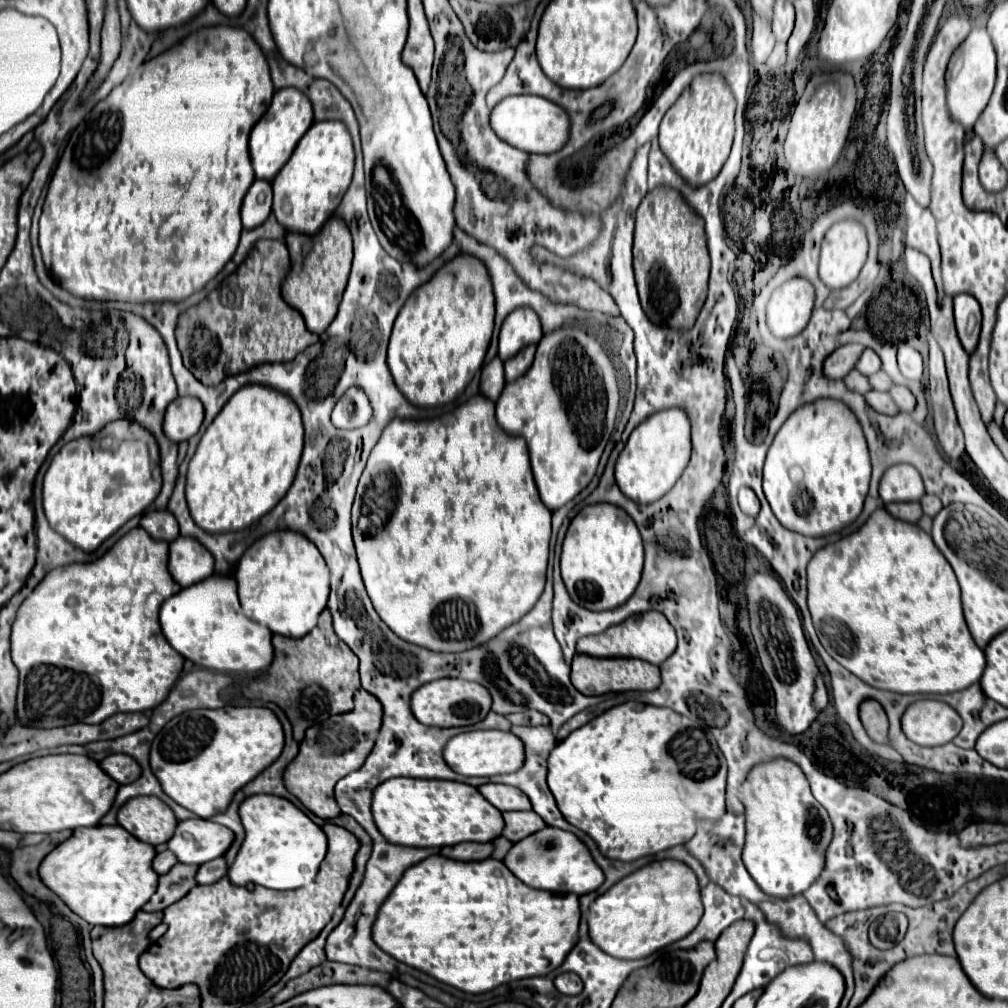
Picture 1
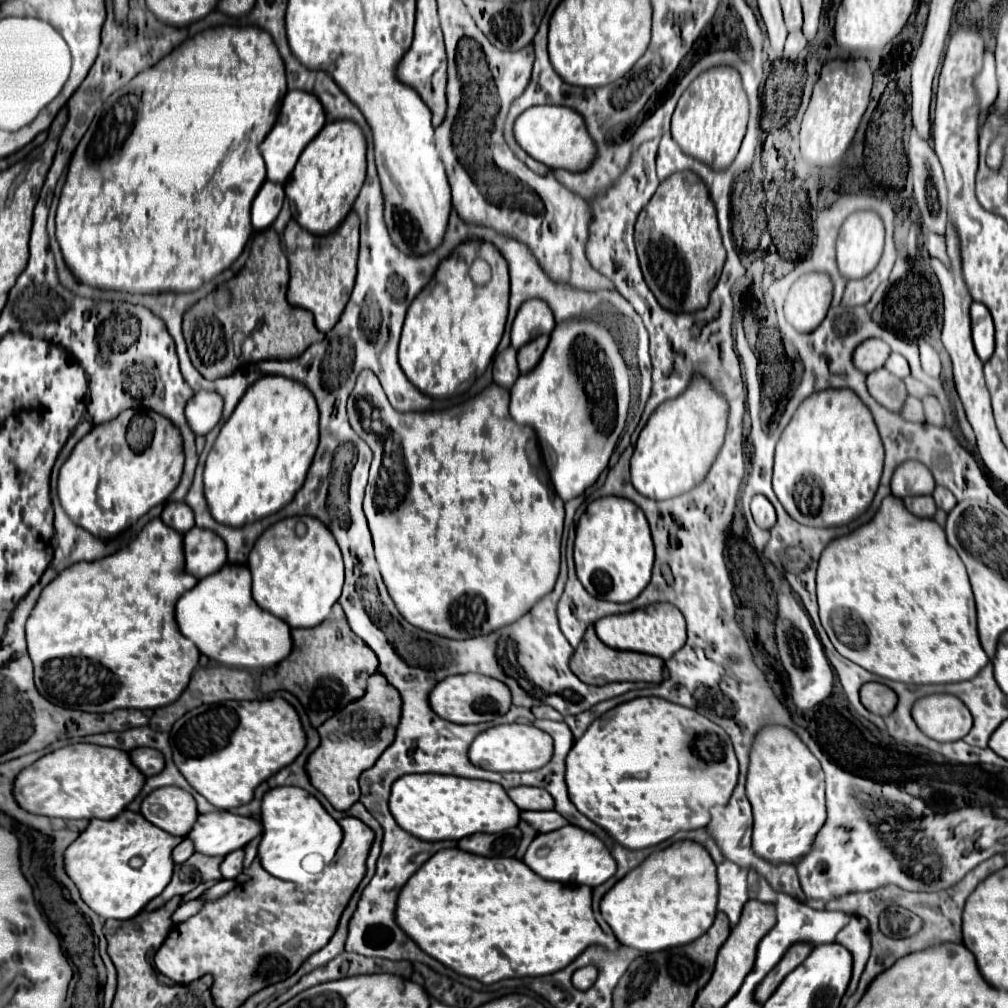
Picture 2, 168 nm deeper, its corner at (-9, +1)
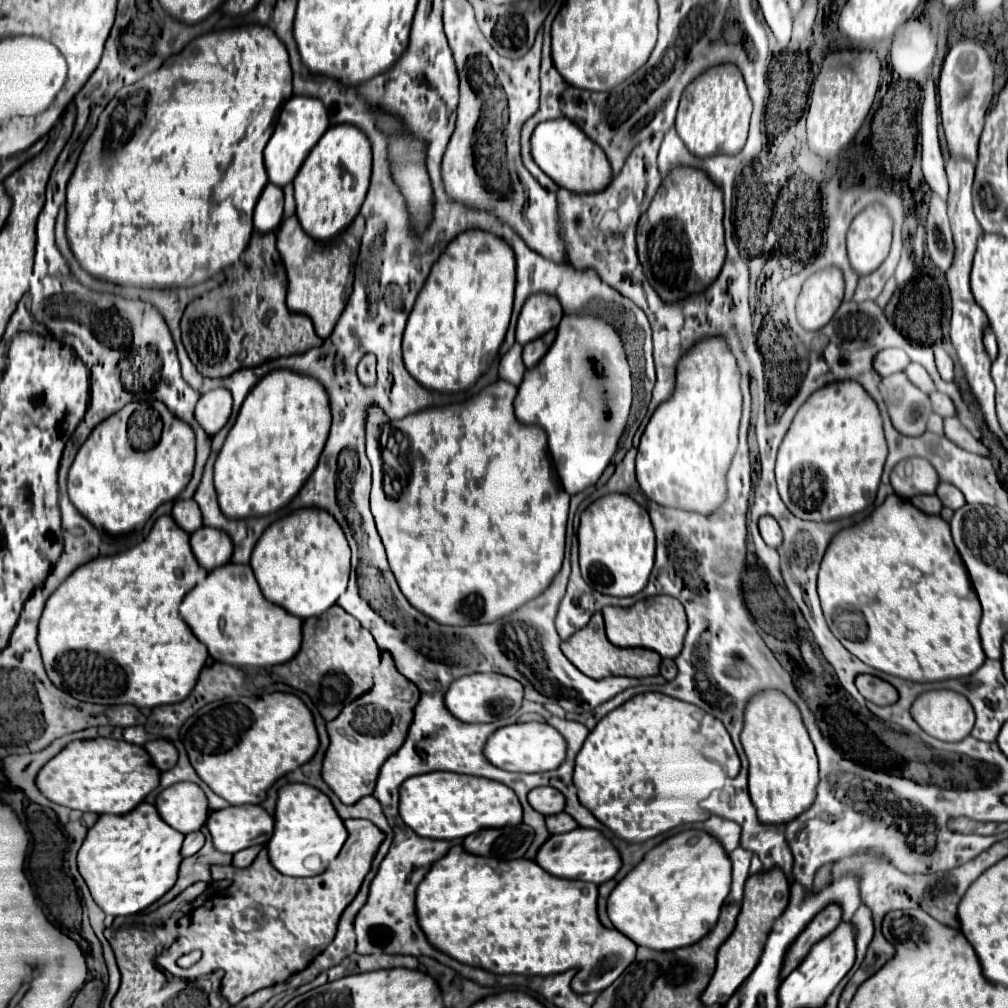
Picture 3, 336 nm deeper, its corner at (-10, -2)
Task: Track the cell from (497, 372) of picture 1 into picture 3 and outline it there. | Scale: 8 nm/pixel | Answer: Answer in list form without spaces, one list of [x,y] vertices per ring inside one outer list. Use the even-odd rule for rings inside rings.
[[[514,343],[510,347],[510,351],[500,359],[500,367],[498,367],[498,375],[500,379],[512,383],[512,385],[520,385],[522,377],[524,377],[524,363],[522,363],[522,345]]]

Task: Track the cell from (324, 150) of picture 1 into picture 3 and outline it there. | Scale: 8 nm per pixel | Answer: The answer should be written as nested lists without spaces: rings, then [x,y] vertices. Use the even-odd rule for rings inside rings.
[[[348,123],[330,127],[312,147],[294,179],[296,217],[302,229],[318,241],[326,241],[346,229],[358,215],[370,185],[372,151],[366,135]]]

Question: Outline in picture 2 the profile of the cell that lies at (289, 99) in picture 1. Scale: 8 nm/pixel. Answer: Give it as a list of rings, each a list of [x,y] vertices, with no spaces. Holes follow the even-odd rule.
[[[303,90],[287,92],[287,96],[283,98],[283,104],[281,104],[281,114],[279,114],[273,130],[267,134],[267,138],[261,144],[261,154],[267,164],[267,180],[285,184],[289,174],[295,168],[299,154],[319,134],[319,130],[323,126],[325,126],[325,110],[313,94],[303,92]]]

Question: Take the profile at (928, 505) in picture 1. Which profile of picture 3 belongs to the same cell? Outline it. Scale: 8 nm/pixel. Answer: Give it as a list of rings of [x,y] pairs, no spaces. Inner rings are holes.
[[[940,483],[938,489],[936,489],[936,495],[938,495],[938,499],[942,501],[944,507],[950,507],[954,511],[960,509],[966,503],[964,495],[954,485],[950,485],[950,483]]]

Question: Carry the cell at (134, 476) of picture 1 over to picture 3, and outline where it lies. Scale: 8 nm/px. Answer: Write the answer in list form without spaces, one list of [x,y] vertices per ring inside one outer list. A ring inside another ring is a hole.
[[[126,405],[118,413],[110,415],[106,421],[102,421],[90,433],[90,437],[84,441],[84,445],[78,449],[78,455],[76,455],[70,471],[68,471],[68,497],[70,497],[72,505],[102,533],[112,533],[112,535],[128,533],[128,531],[144,525],[150,519],[150,515],[156,511],[158,505],[178,499],[178,495],[182,493],[182,489],[188,485],[188,481],[192,477],[194,433],[192,433],[190,425],[186,425],[184,421],[174,417],[166,409],[166,405],[164,405],[164,413],[162,411],[158,411],[158,413],[160,413],[160,419],[164,423],[162,437],[160,437],[158,445],[154,445],[148,451],[136,451],[130,445],[130,439],[126,433],[128,419],[130,419],[130,405]]]

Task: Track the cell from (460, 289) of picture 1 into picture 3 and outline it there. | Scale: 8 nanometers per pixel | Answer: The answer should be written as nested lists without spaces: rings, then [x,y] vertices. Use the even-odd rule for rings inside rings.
[[[464,231],[460,233],[440,259],[434,263],[416,305],[408,317],[408,325],[404,331],[402,351],[404,351],[404,365],[408,373],[422,383],[430,391],[446,391],[456,393],[462,389],[472,387],[480,377],[480,361],[486,353],[496,353],[504,341],[510,315],[512,315],[512,301],[514,301],[514,253],[506,245],[504,239],[486,233],[486,231]]]

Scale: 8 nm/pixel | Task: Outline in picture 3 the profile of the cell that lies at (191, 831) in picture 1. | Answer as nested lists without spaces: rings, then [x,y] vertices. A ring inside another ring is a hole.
[[[242,805],[214,811],[206,827],[212,835],[214,849],[234,855],[246,847],[268,843],[274,819],[258,805]]]

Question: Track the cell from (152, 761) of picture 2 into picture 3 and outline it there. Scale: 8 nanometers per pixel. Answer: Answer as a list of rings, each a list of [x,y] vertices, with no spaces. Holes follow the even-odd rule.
[[[156,739],[156,741],[148,741],[144,745],[144,749],[148,751],[152,763],[156,769],[160,771],[168,771],[176,765],[178,761],[178,751],[174,749],[172,743],[168,743],[166,739]]]

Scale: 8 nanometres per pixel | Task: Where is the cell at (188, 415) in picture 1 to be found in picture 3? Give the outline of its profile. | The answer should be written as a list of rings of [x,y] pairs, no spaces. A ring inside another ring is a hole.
[[[220,387],[220,389],[208,391],[200,397],[194,417],[200,423],[200,427],[212,437],[214,433],[218,433],[226,425],[230,411],[232,411],[230,391]]]

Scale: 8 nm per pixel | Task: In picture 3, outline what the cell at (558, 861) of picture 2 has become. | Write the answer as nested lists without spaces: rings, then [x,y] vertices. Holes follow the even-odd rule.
[[[578,827],[574,831],[562,833],[562,835],[550,835],[546,839],[546,843],[538,849],[536,863],[554,877],[578,879],[578,881],[588,881],[588,883],[596,883],[596,885],[610,881],[622,865],[620,855],[614,849],[614,845],[600,831],[584,829],[584,827]]]

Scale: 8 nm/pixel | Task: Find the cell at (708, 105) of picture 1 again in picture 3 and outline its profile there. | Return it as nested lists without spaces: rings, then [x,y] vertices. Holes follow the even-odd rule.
[[[732,63],[716,65],[706,69],[686,87],[676,115],[676,133],[696,157],[736,155],[746,143],[751,114],[752,101],[746,93],[740,69]]]

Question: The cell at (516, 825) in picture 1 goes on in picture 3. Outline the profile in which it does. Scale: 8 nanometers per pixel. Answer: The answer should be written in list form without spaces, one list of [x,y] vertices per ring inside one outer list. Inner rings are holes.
[[[556,813],[556,815],[548,815],[546,817],[546,827],[550,831],[550,835],[554,833],[568,833],[572,829],[578,827],[578,823],[574,823],[574,819],[568,813]]]

